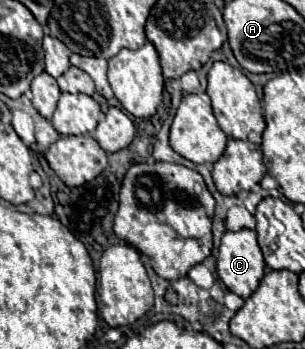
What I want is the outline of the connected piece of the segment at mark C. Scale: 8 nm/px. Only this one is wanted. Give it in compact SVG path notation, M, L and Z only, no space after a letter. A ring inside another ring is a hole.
M226 231L216 259L216 273L232 293L248 299L264 277L264 257L256 241L256 231Z

